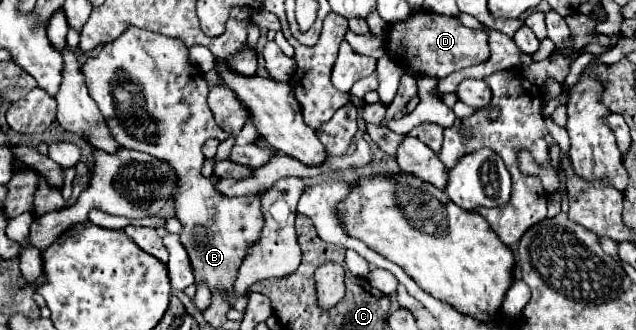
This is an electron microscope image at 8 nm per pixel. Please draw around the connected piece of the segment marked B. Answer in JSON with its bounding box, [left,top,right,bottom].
[82,27,262,311]

